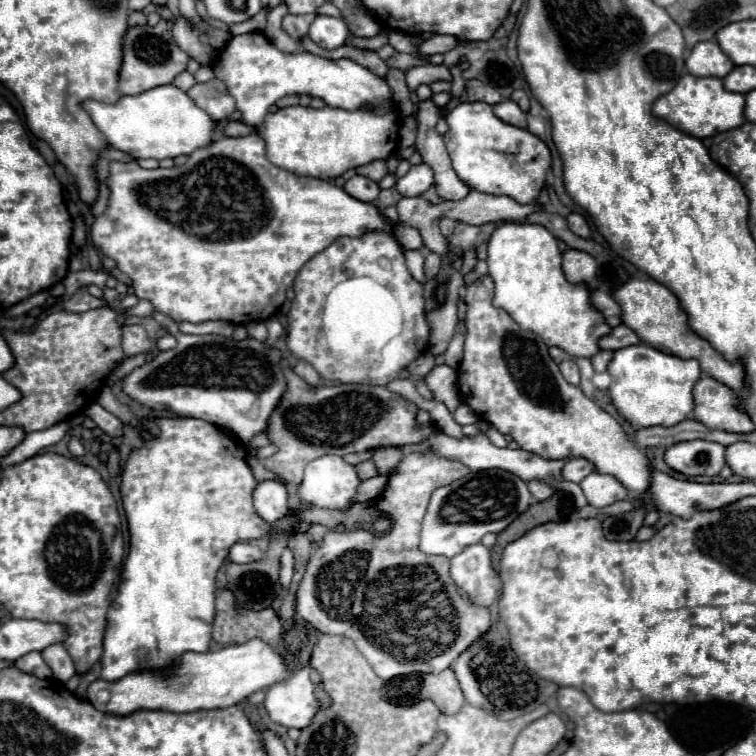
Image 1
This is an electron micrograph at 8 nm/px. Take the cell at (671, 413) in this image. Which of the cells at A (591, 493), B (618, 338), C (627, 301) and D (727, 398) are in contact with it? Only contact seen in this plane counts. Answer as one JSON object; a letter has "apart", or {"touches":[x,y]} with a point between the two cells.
{"A":"apart","B":{"touches":[627,346]},"C":{"touches":[674,355]},"D":{"touches":[692,395]}}

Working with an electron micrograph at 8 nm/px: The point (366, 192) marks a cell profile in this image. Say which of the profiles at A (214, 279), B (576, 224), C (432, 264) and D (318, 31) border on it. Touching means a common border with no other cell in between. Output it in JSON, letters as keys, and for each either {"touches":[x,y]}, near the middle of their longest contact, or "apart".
{"A":{"touches":[354,197]},"B":"apart","C":"apart","D":"apart"}

